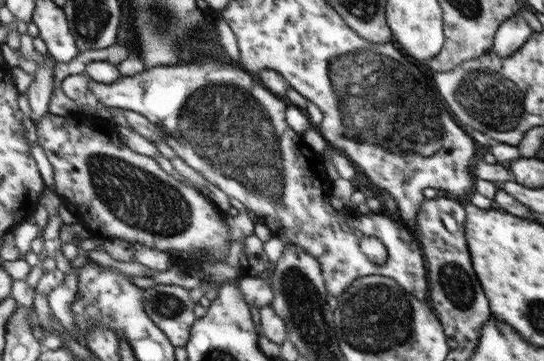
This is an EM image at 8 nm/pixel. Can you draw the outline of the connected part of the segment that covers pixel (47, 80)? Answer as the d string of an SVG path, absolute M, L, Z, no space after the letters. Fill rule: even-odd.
M43 64L43 66L40 66L36 71L34 82L26 92L32 110L31 119L35 124L45 114L49 113L49 102L54 92L53 70L54 64Z

